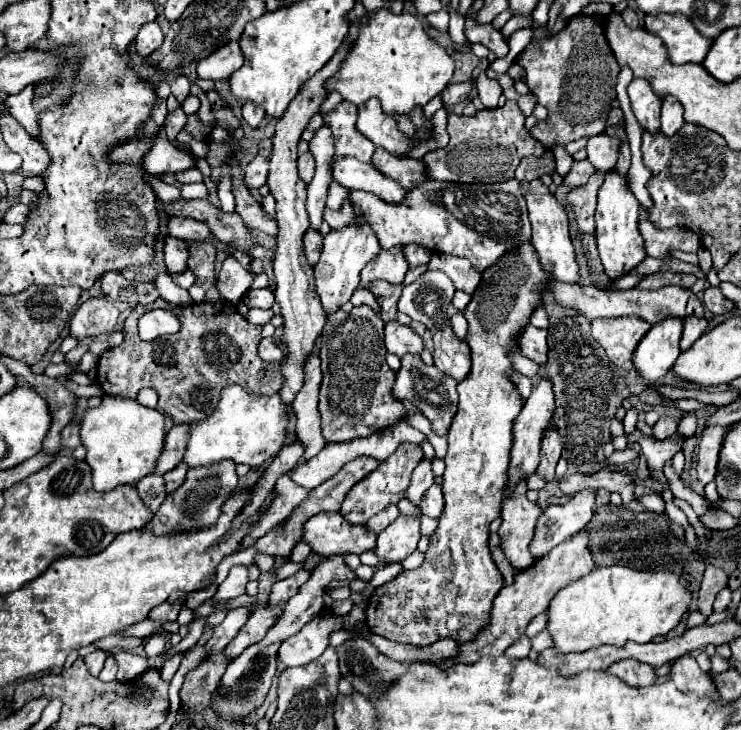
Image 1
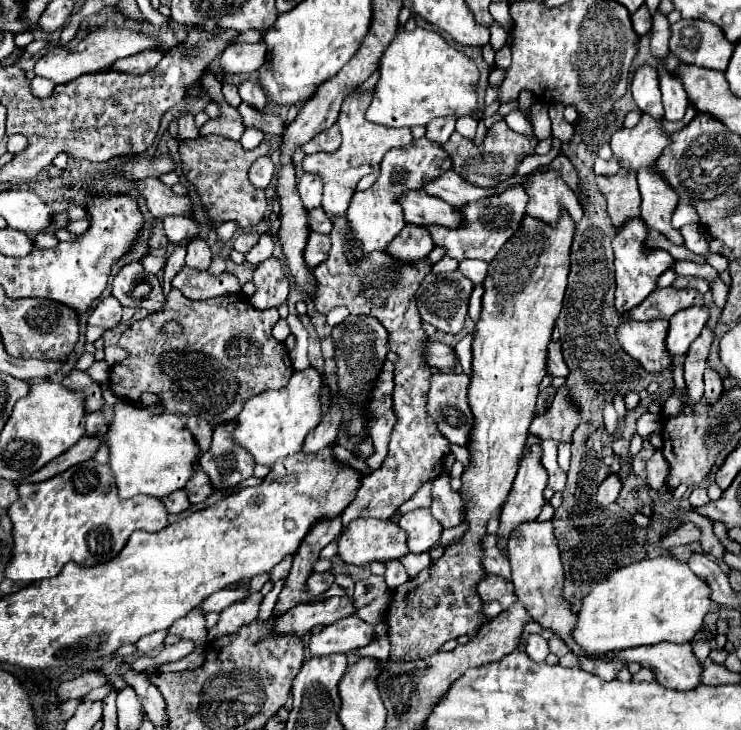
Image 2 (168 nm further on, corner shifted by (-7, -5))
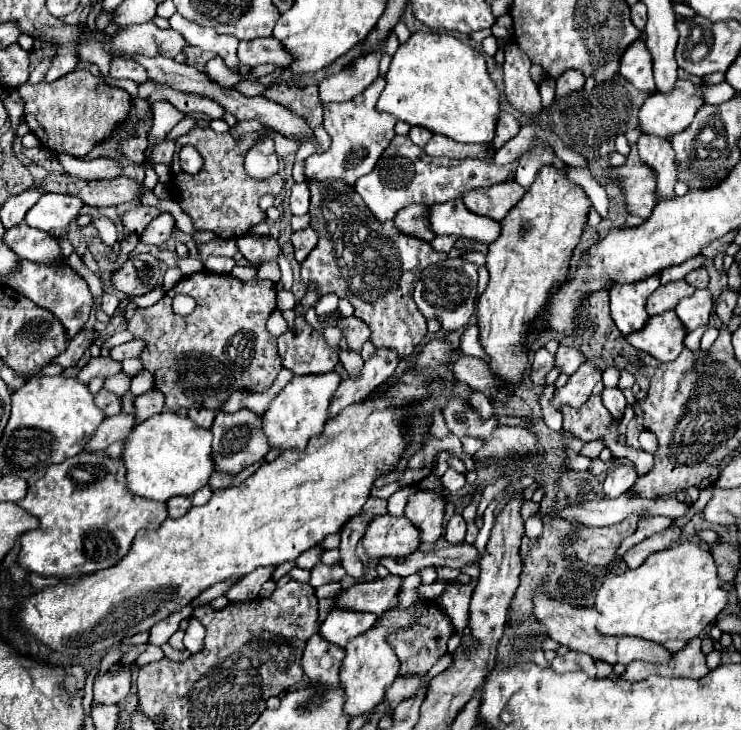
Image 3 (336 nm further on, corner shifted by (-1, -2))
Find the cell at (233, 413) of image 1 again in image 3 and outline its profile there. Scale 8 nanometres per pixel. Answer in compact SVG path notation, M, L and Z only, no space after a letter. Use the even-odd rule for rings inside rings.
M317 373L317 375L295 375L285 389L269 403L267 411L261 415L261 431L265 433L271 449L281 451L303 451L313 435L323 431L327 421L327 407L335 393L335 387L341 383L337 373Z

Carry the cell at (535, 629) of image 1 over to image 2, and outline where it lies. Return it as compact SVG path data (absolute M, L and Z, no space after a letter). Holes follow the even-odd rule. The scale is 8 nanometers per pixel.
M529 634L529 636L527 636L525 652L529 654L531 660L541 662L541 660L545 660L547 654L549 654L549 644L547 644L547 640L545 640L541 634Z

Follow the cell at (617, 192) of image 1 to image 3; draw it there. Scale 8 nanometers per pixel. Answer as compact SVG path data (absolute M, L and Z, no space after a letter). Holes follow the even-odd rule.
M659 273L637 283L613 283L609 289L611 317L623 335L639 331L647 323L647 297L659 287Z

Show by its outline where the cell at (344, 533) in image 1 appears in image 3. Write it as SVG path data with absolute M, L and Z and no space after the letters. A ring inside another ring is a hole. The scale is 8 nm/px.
M381 515L375 517L361 537L363 549L373 559L399 559L411 555L419 547L417 529L405 517Z

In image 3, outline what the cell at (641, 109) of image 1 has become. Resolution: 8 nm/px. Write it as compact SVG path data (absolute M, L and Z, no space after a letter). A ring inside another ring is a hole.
M639 39L633 43L621 57L621 69L619 73L637 89L655 93L655 83L653 83L653 71L651 71L651 59L645 43Z

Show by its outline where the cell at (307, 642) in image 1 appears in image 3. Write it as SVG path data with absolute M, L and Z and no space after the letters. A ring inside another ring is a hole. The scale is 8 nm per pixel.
M333 609L329 613L329 617L325 619L325 623L319 629L319 635L339 647L345 647L349 643L349 639L367 633L373 623L375 623L377 615L373 613L355 613L355 611L339 611Z

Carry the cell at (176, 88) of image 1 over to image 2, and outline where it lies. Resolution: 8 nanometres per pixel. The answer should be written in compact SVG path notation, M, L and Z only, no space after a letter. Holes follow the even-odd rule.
M183 114L179 118L179 132L177 132L177 140L183 142L183 140L191 140L191 138L197 138L199 136L199 128L195 126L193 122L193 114Z

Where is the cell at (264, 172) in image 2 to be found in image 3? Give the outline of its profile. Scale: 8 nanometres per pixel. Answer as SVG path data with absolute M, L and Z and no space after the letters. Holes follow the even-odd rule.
M259 131L259 135L261 135L261 141L253 149L249 149L249 153L245 155L245 171L253 179L265 181L277 173L279 161L277 161L277 153L273 149L273 141L261 131Z

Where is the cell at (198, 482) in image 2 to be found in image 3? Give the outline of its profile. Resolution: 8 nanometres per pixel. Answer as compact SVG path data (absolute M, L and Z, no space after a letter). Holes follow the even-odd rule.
M255 463L255 465L247 467L245 471L241 471L241 473L235 475L235 477L233 477L233 475L227 475L227 473L221 473L221 471L215 471L215 473L211 473L207 485L209 485L213 491L217 491L217 489L227 489L227 487L233 487L233 485L239 485L239 483L245 481L255 469L259 469L259 465L261 465L261 463Z

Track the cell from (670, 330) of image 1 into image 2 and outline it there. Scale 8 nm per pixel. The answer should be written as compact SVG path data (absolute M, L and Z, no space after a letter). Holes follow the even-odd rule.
M691 306L691 310L683 310L683 314L675 314L669 320L669 334L667 334L667 350L671 356L685 354L691 342L701 334L703 326L709 320L709 310L705 306Z

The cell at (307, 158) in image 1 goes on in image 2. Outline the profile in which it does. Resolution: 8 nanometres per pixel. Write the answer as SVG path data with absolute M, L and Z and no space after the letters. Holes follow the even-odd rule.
M303 174L299 184L297 184L297 190L303 198L303 206L307 210L313 210L313 208L319 208L321 206L321 192L323 192L323 184L319 178L311 176L311 174Z

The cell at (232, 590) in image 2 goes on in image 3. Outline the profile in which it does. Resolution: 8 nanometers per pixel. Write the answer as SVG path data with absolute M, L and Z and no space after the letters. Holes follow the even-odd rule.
M261 567L245 577L241 577L237 583L233 583L229 587L229 591L225 593L225 597L231 601L231 603L241 603L241 601L253 601L259 597L259 589L261 585L271 579L271 573L273 573L275 567Z

